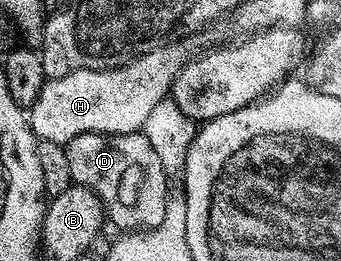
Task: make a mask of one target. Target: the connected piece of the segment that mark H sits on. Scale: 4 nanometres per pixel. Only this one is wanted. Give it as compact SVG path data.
M173 44L170 48L157 46L146 56L133 60L130 64L107 68L79 69L69 72L63 77L50 79L44 86L36 103L28 113L29 126L33 129L38 141L53 140L56 144L68 144L71 138L88 132L116 134L119 132L136 132L144 129L147 114L155 110L155 106L170 95L173 80L180 75L191 54L181 44Z

